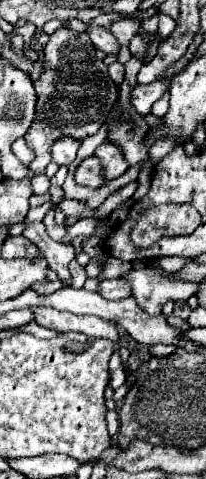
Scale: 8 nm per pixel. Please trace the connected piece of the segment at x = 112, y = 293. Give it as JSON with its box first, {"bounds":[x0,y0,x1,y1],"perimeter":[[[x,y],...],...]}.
{"bounds":[98,279,130,299],"perimeter":[[[104,279],[100,281],[100,287],[98,287],[100,295],[104,299],[124,299],[124,297],[130,297],[130,285],[122,279]]]}

